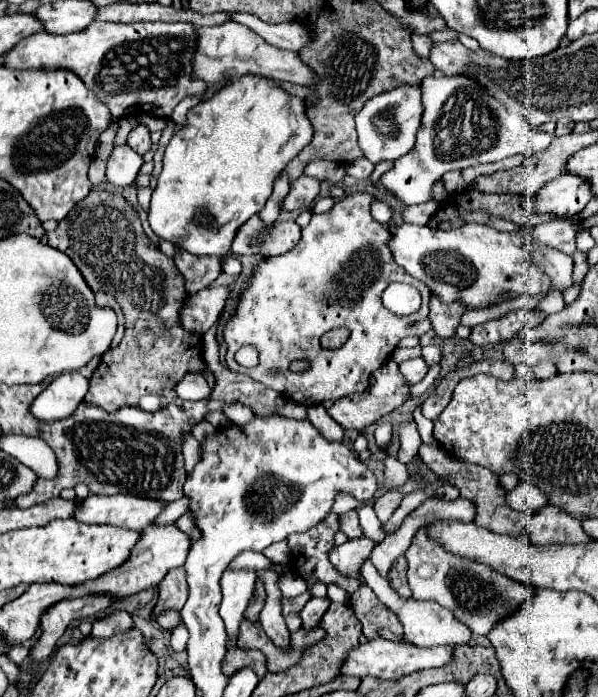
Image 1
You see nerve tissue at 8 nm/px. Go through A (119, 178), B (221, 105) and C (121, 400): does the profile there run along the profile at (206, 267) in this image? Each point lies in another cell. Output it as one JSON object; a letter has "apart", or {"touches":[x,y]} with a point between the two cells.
{"A":"apart","B":{"touches":[196,254]},"C":{"touches":[181,275]}}

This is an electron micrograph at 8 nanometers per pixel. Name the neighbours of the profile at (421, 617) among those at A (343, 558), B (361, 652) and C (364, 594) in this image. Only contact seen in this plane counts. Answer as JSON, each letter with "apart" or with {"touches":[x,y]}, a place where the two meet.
{"A":{"touches":[360,569]},"B":{"touches":[429,646]},"C":{"touches":[385,605]}}

